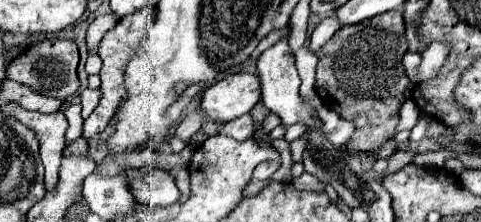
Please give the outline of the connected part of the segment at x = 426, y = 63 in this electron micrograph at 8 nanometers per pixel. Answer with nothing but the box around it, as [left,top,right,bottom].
[418,43,448,81]

